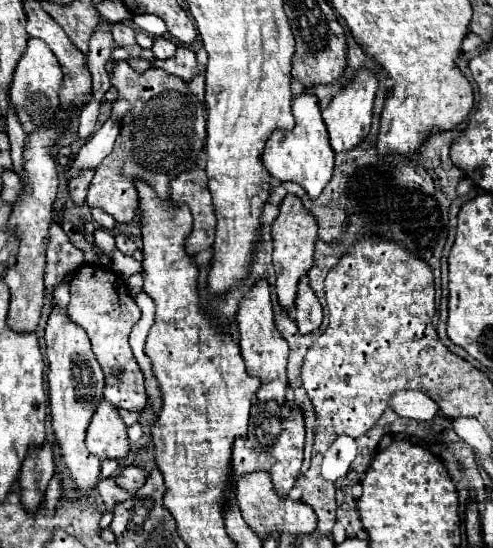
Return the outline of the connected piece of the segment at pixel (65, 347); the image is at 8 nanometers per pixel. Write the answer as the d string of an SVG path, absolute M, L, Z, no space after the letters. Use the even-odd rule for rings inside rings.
M56 303L46 321L46 357L48 357L48 385L50 385L50 407L52 407L52 425L56 433L56 443L62 453L62 465L68 469L74 485L80 493L88 493L96 487L100 479L100 459L90 455L84 445L88 423L94 415L94 409L102 401L104 389L104 371L90 349L90 339L86 331L72 323Z

